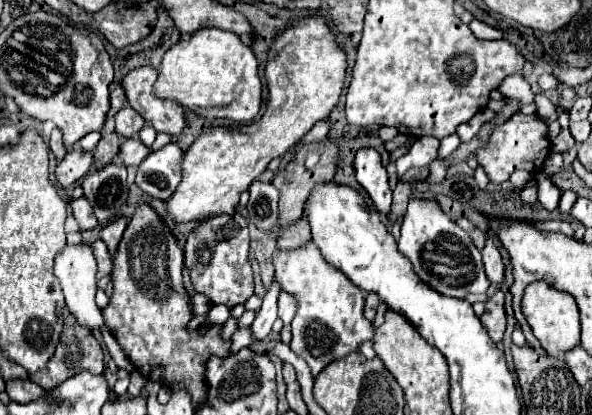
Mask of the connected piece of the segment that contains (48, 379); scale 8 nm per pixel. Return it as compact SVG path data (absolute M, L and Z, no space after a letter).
M63 306L63 334L59 338L59 346L55 348L55 354L49 358L47 366L43 370L37 370L35 374L29 374L29 380L39 384L45 390L51 390L53 386L61 384L63 380L79 374L81 370L89 370L91 374L103 374L103 348L93 336L93 330L89 326L79 326L75 318L69 314L67 306Z

